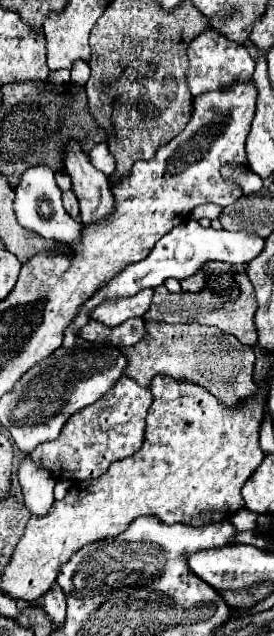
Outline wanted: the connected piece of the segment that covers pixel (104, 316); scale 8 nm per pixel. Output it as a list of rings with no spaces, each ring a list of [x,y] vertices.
[[[141,290],[139,294],[131,296],[131,298],[121,298],[115,302],[103,302],[101,306],[97,306],[93,310],[93,320],[99,320],[107,326],[117,326],[133,316],[143,316],[145,310],[149,310],[153,298],[153,290]]]

